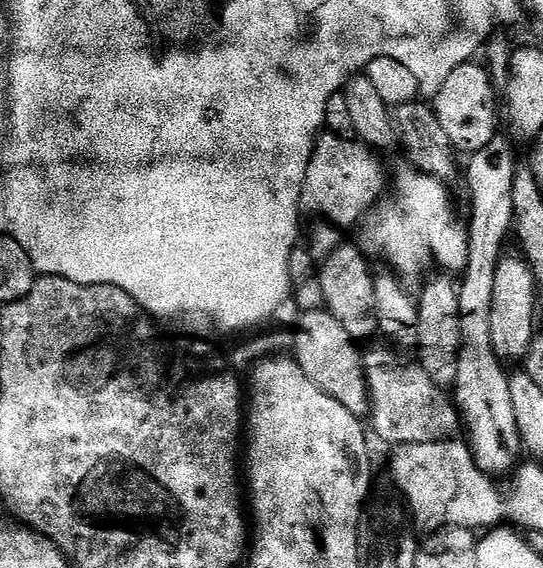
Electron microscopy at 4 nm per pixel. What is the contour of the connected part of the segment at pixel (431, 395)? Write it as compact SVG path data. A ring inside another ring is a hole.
M367 348L362 358L362 366L366 369L366 382L370 392L368 421L374 424L379 439L387 441L390 447L397 447L412 443L436 443L453 438L457 434L454 432L457 429L459 432L460 429L460 414L451 394L443 386L437 385L432 379L428 379L428 375L423 371L421 364L409 365L408 362L398 358L401 356L393 348L385 348L370 350Z

